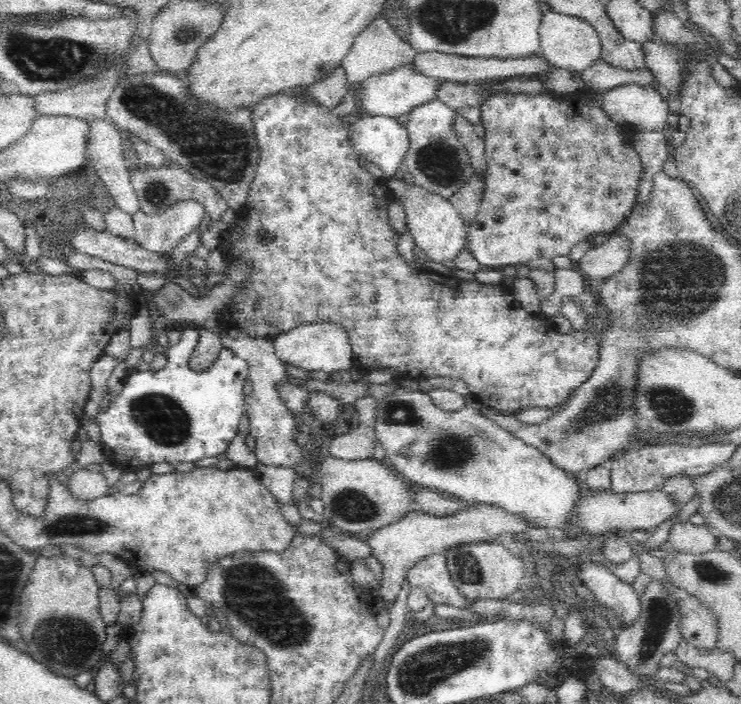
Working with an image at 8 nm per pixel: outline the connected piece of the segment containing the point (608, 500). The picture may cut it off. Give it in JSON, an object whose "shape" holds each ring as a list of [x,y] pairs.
{"shape":[[[664,490],[631,491],[630,493],[600,492],[600,496],[586,496],[582,500],[582,518],[580,528],[592,532],[592,535],[604,532],[646,530],[654,532],[659,524],[673,519],[679,512],[680,505],[670,499]]]}

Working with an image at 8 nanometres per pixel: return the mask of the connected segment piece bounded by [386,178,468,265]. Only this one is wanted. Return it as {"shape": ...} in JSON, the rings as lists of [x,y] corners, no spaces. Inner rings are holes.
{"shape":[[[390,178],[386,183],[395,198],[404,198],[406,224],[410,229],[410,234],[414,237],[415,246],[420,247],[430,261],[442,265],[455,262],[459,255],[468,249],[468,224],[451,205],[449,199],[442,198],[433,191],[425,190],[425,187],[416,183],[410,189],[400,179]]]}

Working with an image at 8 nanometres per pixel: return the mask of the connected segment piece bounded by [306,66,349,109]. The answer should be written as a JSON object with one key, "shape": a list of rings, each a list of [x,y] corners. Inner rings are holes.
{"shape":[[[336,67],[326,79],[320,79],[306,86],[308,96],[312,96],[320,105],[328,108],[338,108],[348,92],[349,82],[345,70]]]}

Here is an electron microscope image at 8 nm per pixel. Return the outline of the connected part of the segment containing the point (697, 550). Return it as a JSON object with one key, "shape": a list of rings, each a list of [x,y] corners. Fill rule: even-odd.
{"shape":[[[678,522],[671,528],[667,546],[686,554],[704,554],[718,546],[718,535],[705,525]]]}

